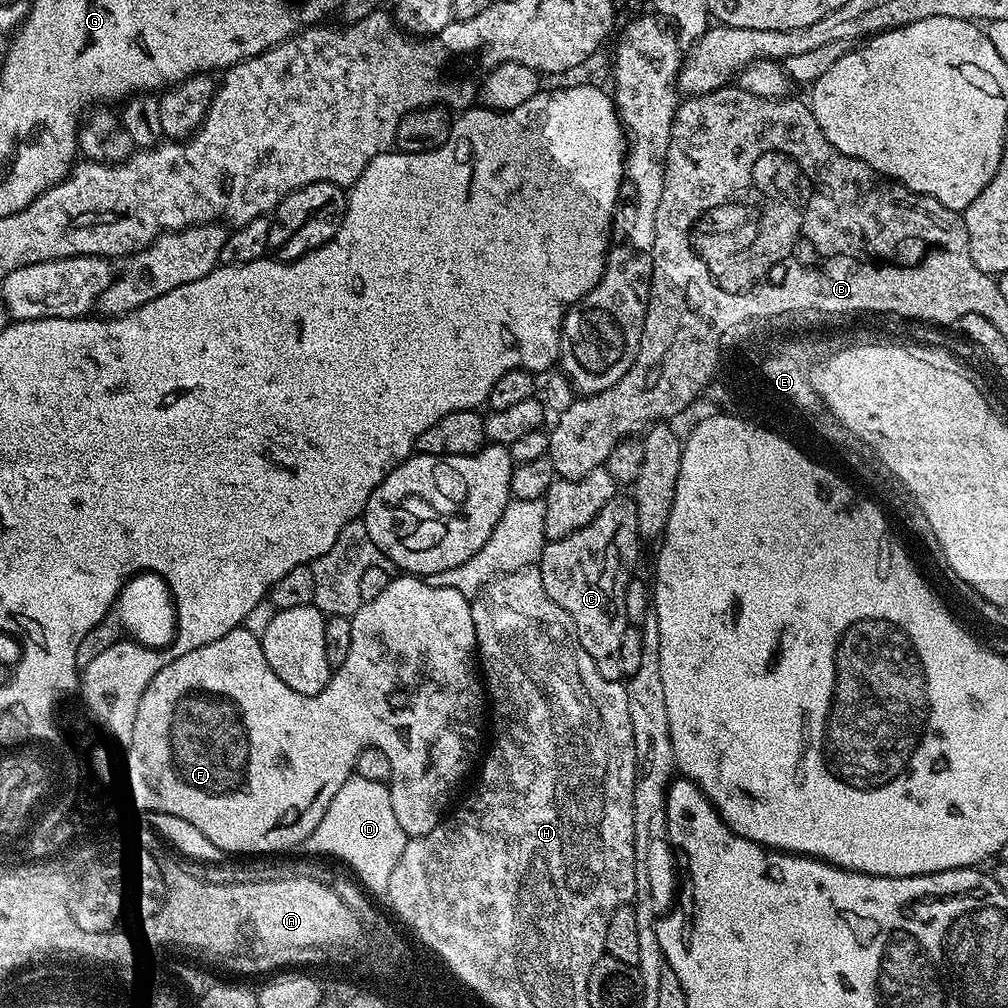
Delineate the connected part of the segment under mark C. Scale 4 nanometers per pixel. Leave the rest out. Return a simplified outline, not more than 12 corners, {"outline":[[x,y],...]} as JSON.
{"outline":[[635,499],[547,541],[542,586],[598,674],[622,676]]}

